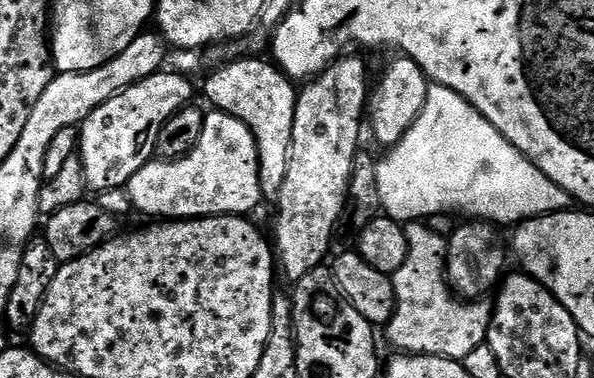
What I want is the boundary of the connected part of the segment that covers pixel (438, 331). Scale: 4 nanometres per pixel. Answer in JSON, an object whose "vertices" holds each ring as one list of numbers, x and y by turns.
{"vertices":[[428,86,425,103,415,123,386,154,375,165,379,206,386,218,406,225,409,253,405,257,405,265,401,265,401,269,397,269,393,276,397,305,385,331,392,345,400,352,409,355,439,355,443,359,462,361,471,350,477,349,477,345,486,343,492,304,456,296,447,281,447,244,444,236,430,231,423,223,411,222,414,219,431,219,446,211,456,211,463,215,459,217,470,217,492,225,518,225,524,219,538,219,540,215,568,210,573,203,572,197,568,191,549,181,549,177,545,177,545,173,541,173,533,161,526,159,498,129,489,125,485,116,476,107,469,105,465,97,453,93,453,89,448,87]]}

